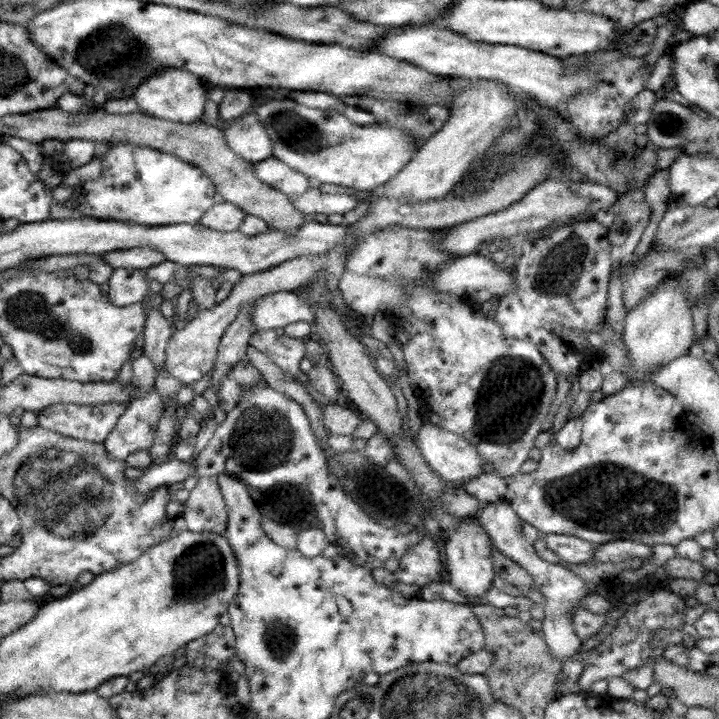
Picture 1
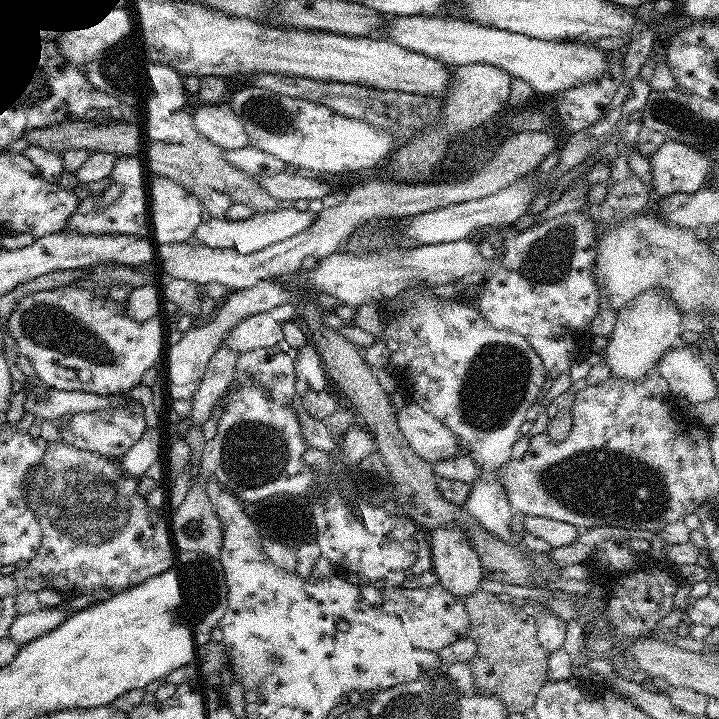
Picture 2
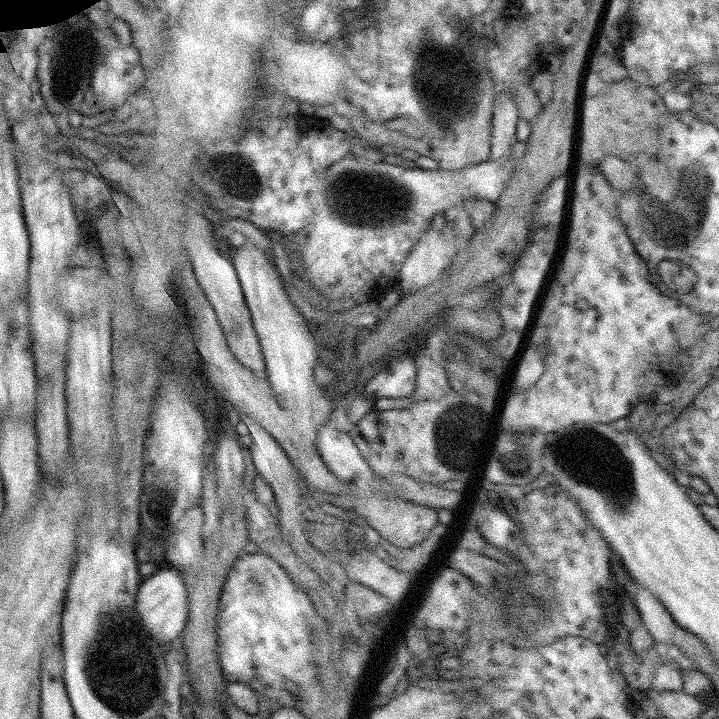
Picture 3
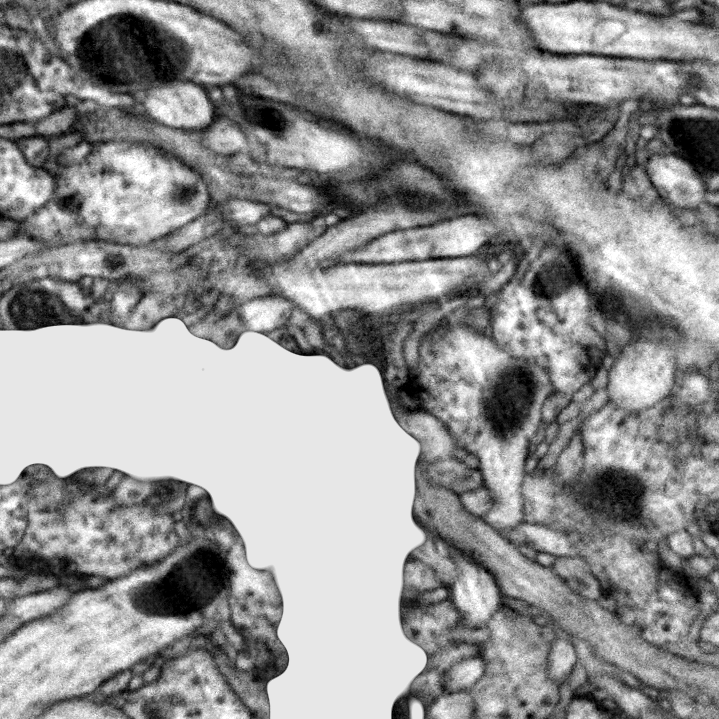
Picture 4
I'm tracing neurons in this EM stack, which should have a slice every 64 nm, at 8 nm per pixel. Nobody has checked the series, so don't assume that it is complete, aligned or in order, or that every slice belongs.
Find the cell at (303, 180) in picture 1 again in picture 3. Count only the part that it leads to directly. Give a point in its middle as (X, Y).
(212, 506)

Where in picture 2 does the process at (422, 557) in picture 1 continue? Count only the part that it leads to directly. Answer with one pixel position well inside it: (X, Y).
(390, 556)

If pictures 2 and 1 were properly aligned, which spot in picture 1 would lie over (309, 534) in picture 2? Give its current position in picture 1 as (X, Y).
(314, 517)

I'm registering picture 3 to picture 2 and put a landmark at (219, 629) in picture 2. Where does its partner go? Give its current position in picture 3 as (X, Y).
(617, 423)

